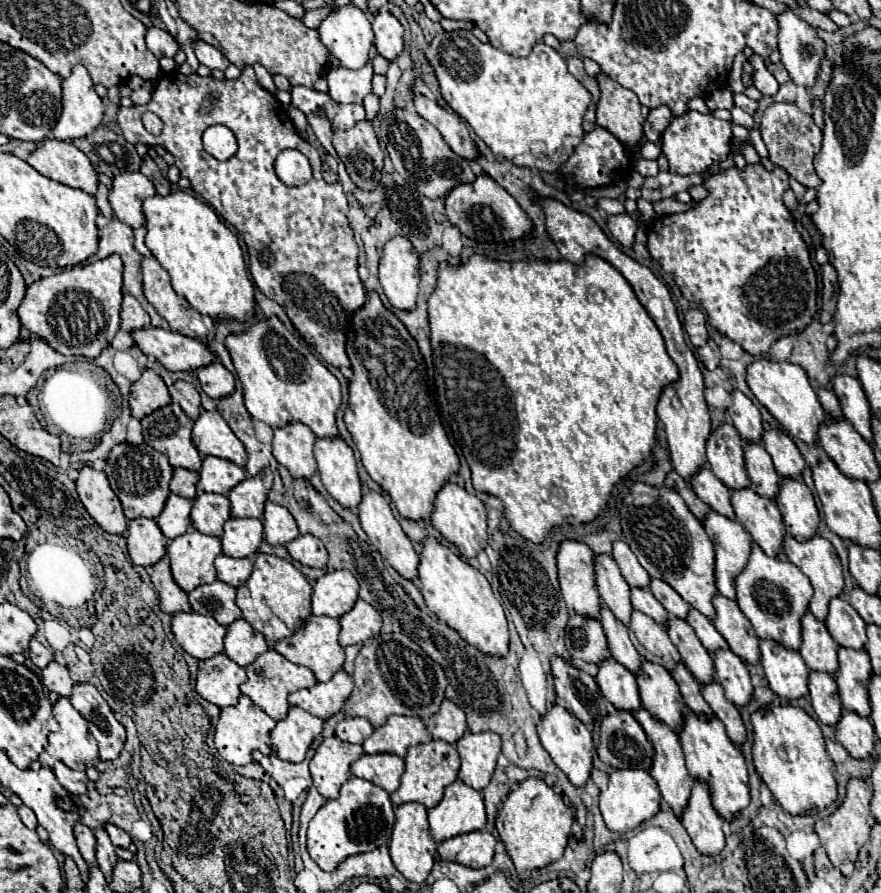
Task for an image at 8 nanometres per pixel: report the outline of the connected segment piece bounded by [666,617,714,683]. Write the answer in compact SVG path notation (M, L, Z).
M670 617L666 621L666 631L668 631L672 643L678 647L680 657L686 663L686 667L690 669L690 673L700 683L712 681L712 677L714 677L712 657L706 651L706 647L700 643L700 639L696 637L694 629L688 625L688 621L678 619L678 617Z

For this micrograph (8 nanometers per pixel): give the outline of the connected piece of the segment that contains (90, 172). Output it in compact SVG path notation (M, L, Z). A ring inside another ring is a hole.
M48 137L36 145L26 163L58 183L82 189L90 195L96 193L98 175L88 157L80 153L70 141Z

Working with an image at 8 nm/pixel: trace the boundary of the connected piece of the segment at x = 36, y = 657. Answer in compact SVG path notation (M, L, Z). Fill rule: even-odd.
M32 639L32 645L30 645L30 659L32 659L40 669L44 669L44 667L54 659L54 655L52 655L52 651L48 651L38 639Z

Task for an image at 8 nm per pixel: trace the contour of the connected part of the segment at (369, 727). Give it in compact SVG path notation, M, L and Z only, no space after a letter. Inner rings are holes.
M344 717L336 727L336 737L348 743L362 743L374 733L374 725L364 717Z

